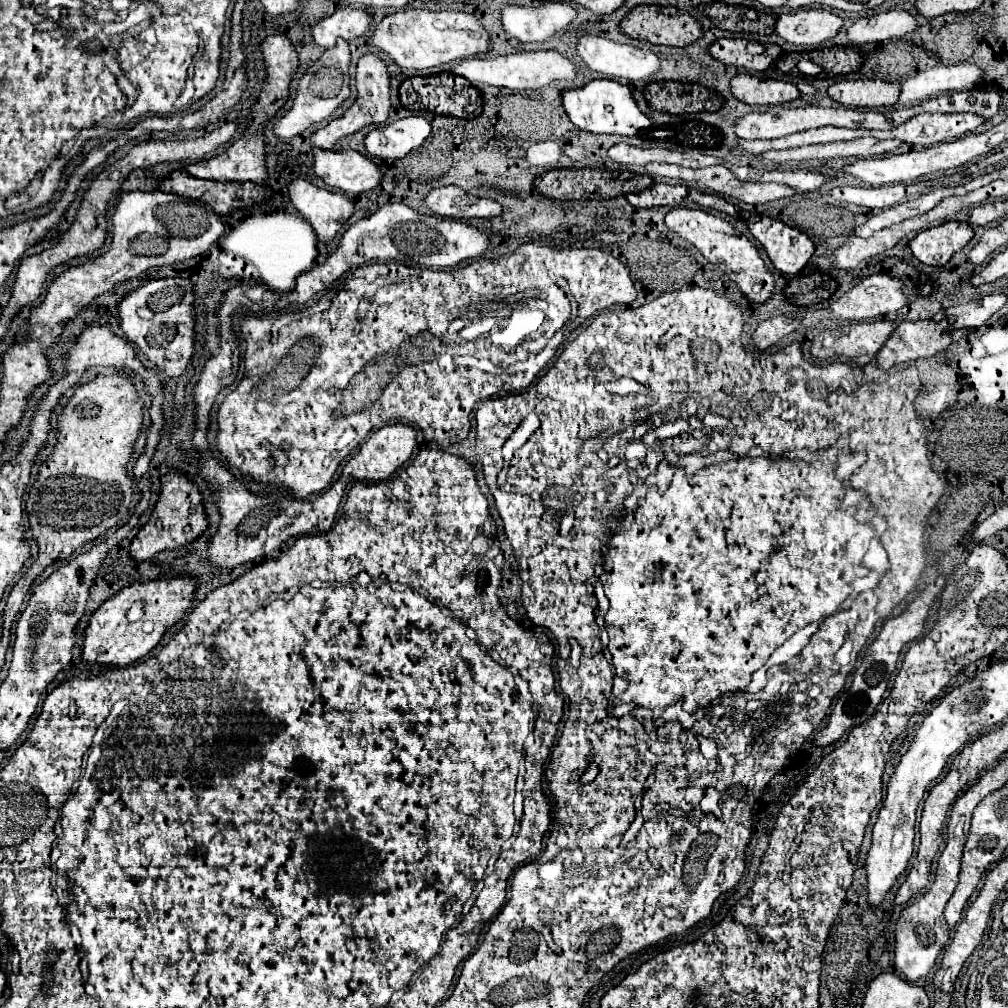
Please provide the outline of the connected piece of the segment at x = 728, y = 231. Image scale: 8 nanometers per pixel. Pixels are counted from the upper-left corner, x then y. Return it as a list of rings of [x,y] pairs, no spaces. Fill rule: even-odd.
[[[672,208],[666,214],[664,222],[672,232],[680,234],[684,240],[694,244],[702,252],[702,256],[708,262],[716,264],[732,282],[736,282],[744,296],[748,296],[754,302],[764,302],[772,294],[774,282],[772,282],[772,276],[766,270],[756,246],[744,234],[740,234],[730,222],[726,222],[714,214],[708,214],[704,210],[696,210],[696,208],[692,208],[692,210],[690,208]]]

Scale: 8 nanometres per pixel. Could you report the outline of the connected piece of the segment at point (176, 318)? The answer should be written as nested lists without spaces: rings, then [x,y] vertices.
[[[182,278],[150,280],[142,288],[126,294],[116,310],[126,340],[168,376],[182,376],[194,352],[194,320],[192,320],[192,286]]]

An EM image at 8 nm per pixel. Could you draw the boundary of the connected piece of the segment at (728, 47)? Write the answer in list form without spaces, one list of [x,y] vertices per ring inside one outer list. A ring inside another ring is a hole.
[[[724,38],[724,40],[716,40],[712,42],[712,46],[708,46],[708,54],[728,66],[738,66],[738,68],[746,68],[746,70],[766,70],[780,54],[780,46],[776,44],[764,44],[764,52],[760,54],[752,54],[748,52],[748,40],[732,40],[732,38]]]

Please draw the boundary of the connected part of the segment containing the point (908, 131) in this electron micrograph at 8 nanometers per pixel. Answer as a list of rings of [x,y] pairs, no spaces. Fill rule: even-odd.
[[[918,114],[898,128],[880,132],[878,138],[898,138],[910,146],[928,148],[938,142],[958,140],[966,132],[974,132],[982,122],[984,118],[976,118],[976,114]]]

